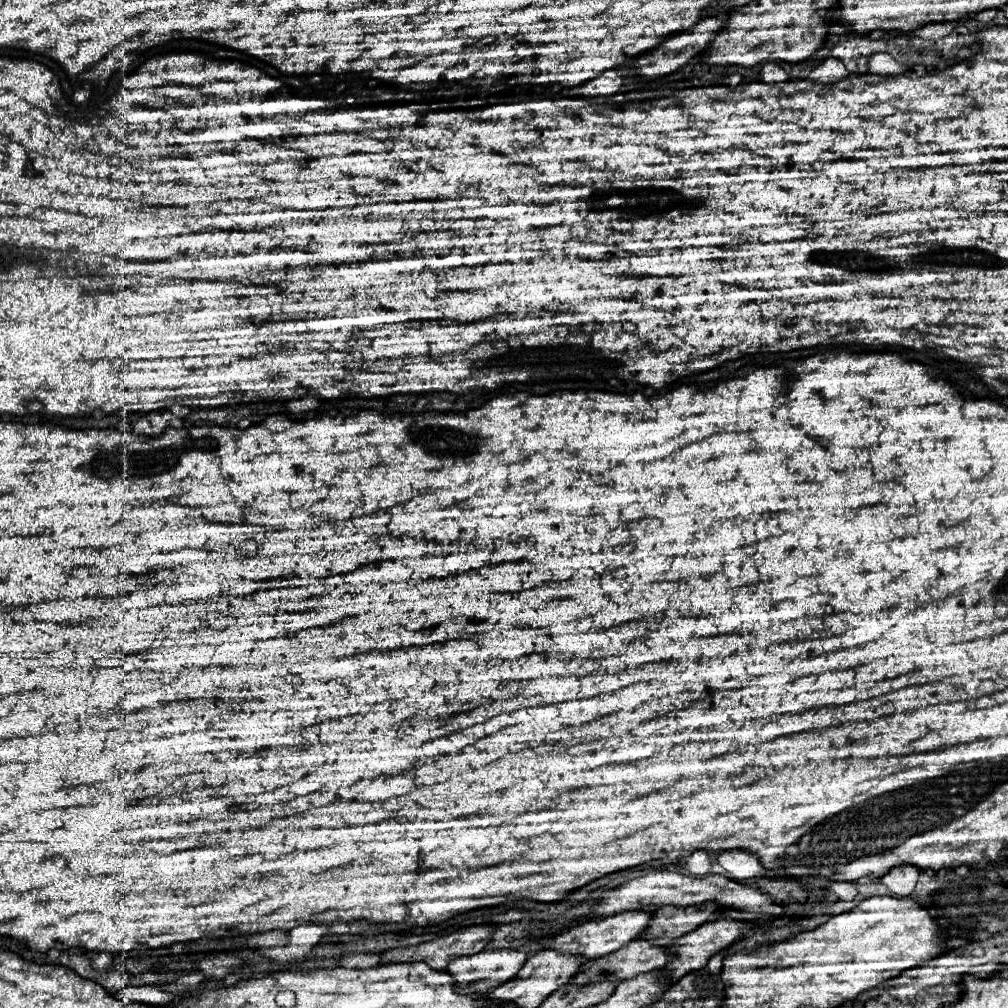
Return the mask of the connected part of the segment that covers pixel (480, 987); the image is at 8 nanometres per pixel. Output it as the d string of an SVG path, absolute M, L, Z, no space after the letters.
M482 950L474 956L454 958L446 970L454 978L456 992L486 994L492 988L512 980L526 958L528 956L518 950Z

